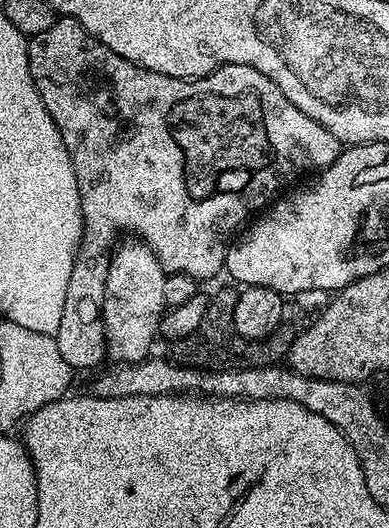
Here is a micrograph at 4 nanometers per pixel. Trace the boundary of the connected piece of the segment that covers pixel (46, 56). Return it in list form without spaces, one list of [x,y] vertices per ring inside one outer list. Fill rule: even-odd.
[[[63,17],[57,18],[56,23],[50,25],[50,29],[28,39],[28,64],[34,85],[44,102],[44,108],[50,113],[54,125],[58,125],[58,133],[62,133],[62,141],[70,153],[70,161],[74,165],[74,173],[80,190],[80,204],[84,214],[84,237],[80,240],[80,250],[76,252],[70,285],[66,285],[66,305],[62,305],[62,321],[58,321],[58,325],[54,329],[58,353],[62,353],[62,361],[66,361],[66,365],[70,365],[74,369],[96,366],[99,368],[101,366],[99,363],[105,362],[106,359],[102,301],[106,293],[108,261],[117,246],[116,234],[119,231],[133,231],[136,234],[133,236],[154,252],[156,260],[160,262],[162,269],[167,274],[189,275],[198,281],[212,279],[216,274],[224,271],[224,253],[230,246],[230,240],[253,216],[263,212],[285,188],[295,184],[299,180],[296,178],[303,171],[319,173],[329,167],[331,163],[328,162],[328,159],[324,159],[324,155],[334,155],[337,158],[342,150],[340,140],[334,137],[334,133],[330,133],[330,129],[326,129],[322,125],[318,125],[318,121],[306,117],[306,113],[302,113],[302,109],[298,109],[298,105],[291,103],[286,97],[286,93],[282,93],[282,89],[278,89],[278,85],[274,81],[270,81],[270,77],[258,73],[258,69],[254,69],[250,65],[227,63],[225,67],[218,68],[211,75],[202,79],[191,81],[175,79],[169,75],[148,71],[145,67],[137,67],[135,63],[118,57],[118,53],[114,53],[109,47],[102,45],[86,28],[78,25],[76,19]]]

